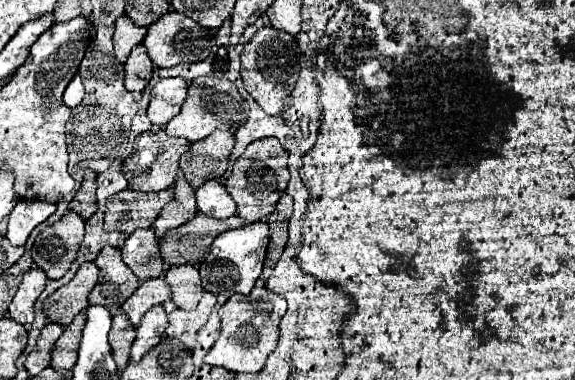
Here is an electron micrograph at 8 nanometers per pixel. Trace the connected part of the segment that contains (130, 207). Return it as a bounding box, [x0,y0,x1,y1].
[103,188,173,236]

